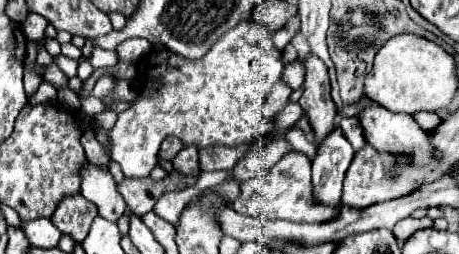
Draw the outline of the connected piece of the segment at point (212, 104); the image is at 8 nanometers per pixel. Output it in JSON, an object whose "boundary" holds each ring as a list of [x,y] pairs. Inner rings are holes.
{"boundary":[[[242,21],[232,31],[224,33],[218,43],[198,61],[188,61],[168,49],[146,55],[138,63],[138,99],[132,101],[132,107],[128,111],[120,113],[116,125],[106,133],[112,145],[112,161],[120,165],[126,177],[148,177],[150,171],[156,167],[156,153],[160,149],[160,143],[168,135],[178,137],[184,145],[196,143],[200,149],[204,149],[210,145],[244,145],[252,143],[262,133],[272,133],[272,119],[288,105],[288,97],[292,93],[292,89],[280,81],[282,69],[284,65],[280,61],[280,51],[272,43],[272,31],[252,21]],[[152,79],[162,81],[162,87],[158,91],[146,87],[146,83],[150,83]]]}

